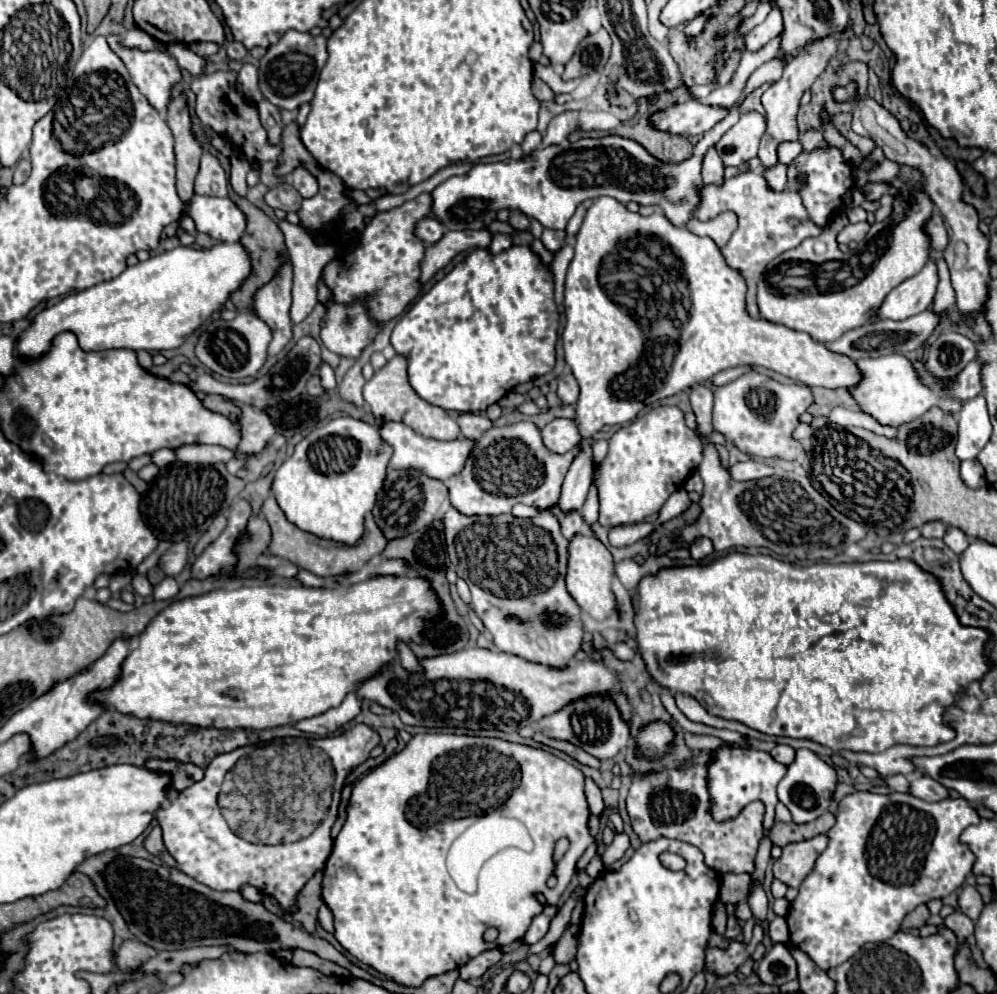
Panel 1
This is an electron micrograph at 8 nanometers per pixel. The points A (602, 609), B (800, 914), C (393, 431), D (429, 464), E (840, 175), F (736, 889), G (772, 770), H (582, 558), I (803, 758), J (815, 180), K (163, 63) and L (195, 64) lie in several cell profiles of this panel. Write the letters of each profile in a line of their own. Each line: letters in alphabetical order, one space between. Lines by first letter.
A H
B
C D
E J
F
G
I
K
L

